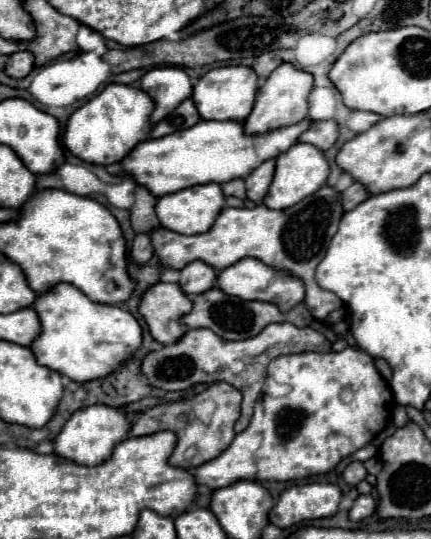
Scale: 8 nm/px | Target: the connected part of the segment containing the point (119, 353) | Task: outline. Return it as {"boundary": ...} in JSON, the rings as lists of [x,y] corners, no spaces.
{"boundary":[[[57,283],[39,295],[33,309],[39,315],[41,331],[29,349],[39,365],[67,375],[73,381],[85,383],[109,375],[141,345],[141,325],[125,307],[95,303],[69,283]]]}

